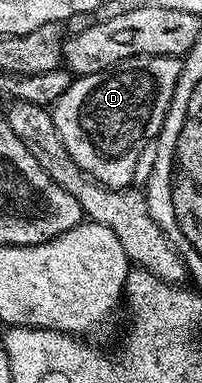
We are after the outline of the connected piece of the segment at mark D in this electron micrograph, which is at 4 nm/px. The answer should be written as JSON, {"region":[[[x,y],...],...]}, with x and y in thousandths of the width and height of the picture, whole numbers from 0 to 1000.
{"region":[[[663,146],[634,157],[594,157],[584,167],[564,167],[550,178],[500,183],[480,193],[441,193],[436,198],[371,198],[351,211],[342,235],[322,235],[322,245],[302,245],[302,256],[277,261],[248,285],[262,319],[282,329],[282,350],[302,350],[302,371],[322,371],[322,386],[342,392],[342,407],[381,423],[381,433],[401,433],[401,444],[421,444],[421,454],[441,454],[470,470],[495,470],[530,491],[619,491],[653,478],[649,470],[668,460],[668,446],[688,439],[688,415],[708,407],[708,394],[733,394],[738,379],[802,347],[807,321],[837,298],[837,282],[856,266],[856,251],[876,235],[876,219],[896,204],[911,159],[881,146]]]}

